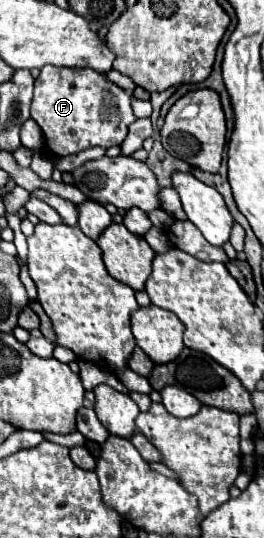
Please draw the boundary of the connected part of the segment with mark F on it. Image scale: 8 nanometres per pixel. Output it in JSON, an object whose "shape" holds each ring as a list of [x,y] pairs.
{"shape":[[[57,66],[41,68],[41,74],[35,80],[31,118],[39,124],[45,136],[45,154],[61,158],[93,146],[119,146],[127,136],[129,124],[135,122],[131,94],[123,88],[93,70],[69,70]]]}

